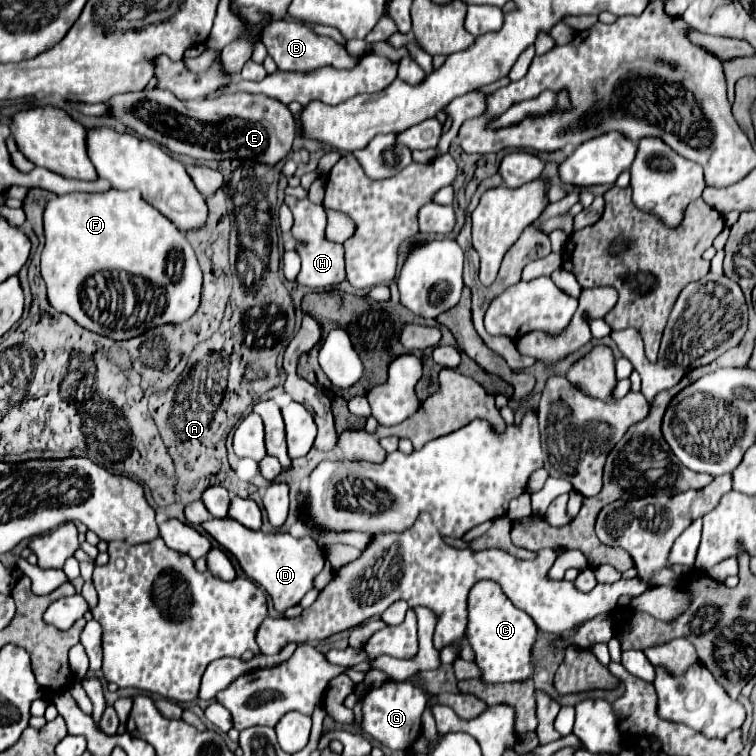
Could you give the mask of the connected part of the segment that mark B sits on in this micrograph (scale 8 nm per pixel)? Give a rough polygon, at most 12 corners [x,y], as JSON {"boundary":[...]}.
{"boundary":[[297,21],[271,23],[263,43],[283,71],[355,67],[333,39]]}

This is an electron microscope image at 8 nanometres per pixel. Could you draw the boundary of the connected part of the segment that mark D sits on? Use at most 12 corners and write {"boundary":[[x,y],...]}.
{"boundary":[[235,519],[201,525],[283,615],[315,587],[323,549]]}

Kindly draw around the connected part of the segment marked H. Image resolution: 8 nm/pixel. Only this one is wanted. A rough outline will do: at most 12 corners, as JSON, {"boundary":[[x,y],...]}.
{"boundary":[[285,197],[301,255],[297,283],[345,279],[343,245],[325,239],[323,205]]}

